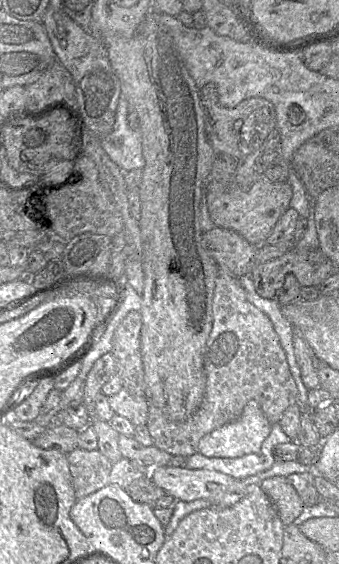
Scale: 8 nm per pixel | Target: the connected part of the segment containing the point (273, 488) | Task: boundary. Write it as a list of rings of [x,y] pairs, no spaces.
[[[275,476],[260,484],[284,526],[292,524],[302,513],[305,505],[287,477]]]

